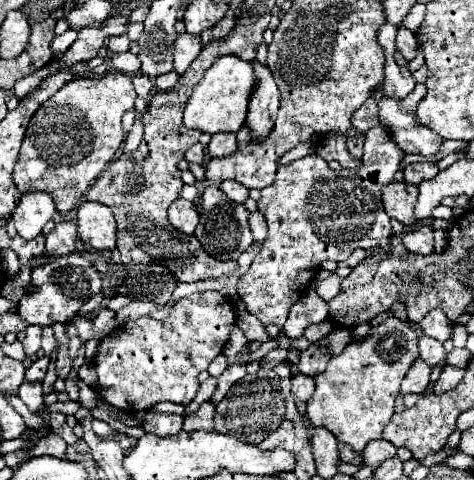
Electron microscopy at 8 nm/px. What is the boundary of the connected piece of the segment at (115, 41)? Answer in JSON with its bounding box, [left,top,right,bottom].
[110,34,130,52]

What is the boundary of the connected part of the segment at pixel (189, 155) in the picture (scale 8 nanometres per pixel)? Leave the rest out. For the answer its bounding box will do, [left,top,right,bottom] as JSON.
[184,142,204,164]

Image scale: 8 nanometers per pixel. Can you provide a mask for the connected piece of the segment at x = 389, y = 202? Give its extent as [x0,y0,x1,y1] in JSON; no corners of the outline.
[382,182,418,226]

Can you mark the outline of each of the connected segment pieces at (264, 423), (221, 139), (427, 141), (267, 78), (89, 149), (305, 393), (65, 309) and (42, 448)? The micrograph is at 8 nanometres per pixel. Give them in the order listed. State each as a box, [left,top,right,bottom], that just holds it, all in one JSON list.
[[214,376,286,444],[208,134,238,158],[378,84,444,156],[246,62,280,142],[14,72,136,214],[292,374,314,414],[18,252,102,326],[22,432,68,462]]

